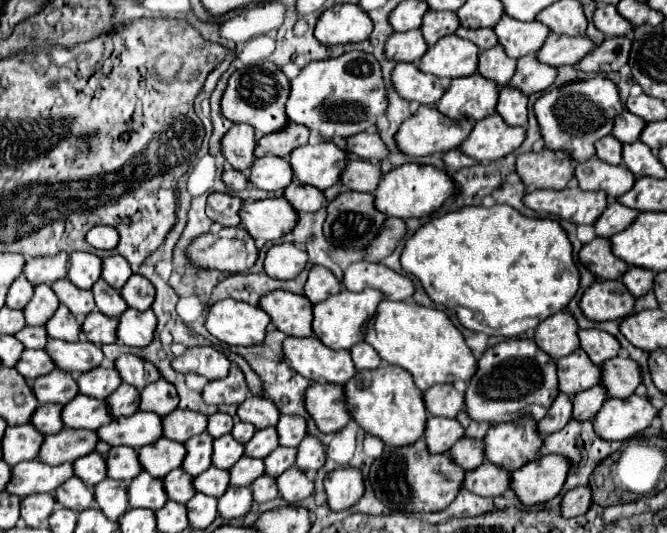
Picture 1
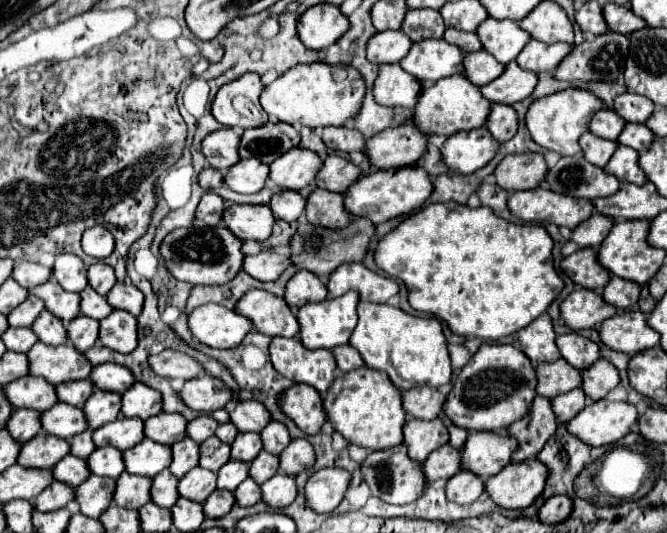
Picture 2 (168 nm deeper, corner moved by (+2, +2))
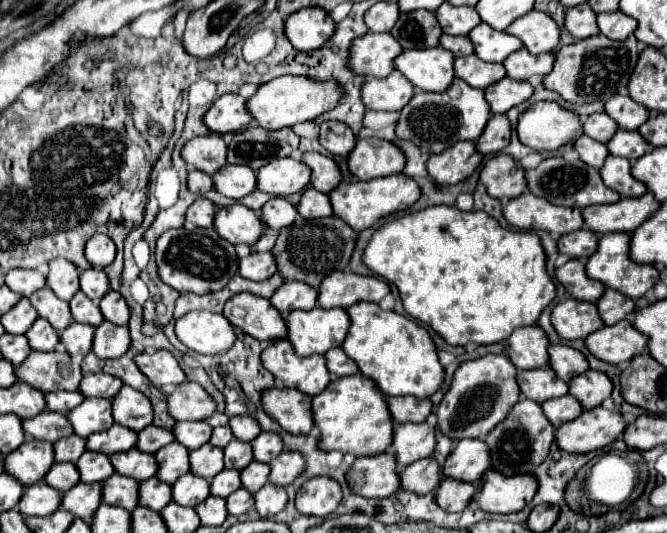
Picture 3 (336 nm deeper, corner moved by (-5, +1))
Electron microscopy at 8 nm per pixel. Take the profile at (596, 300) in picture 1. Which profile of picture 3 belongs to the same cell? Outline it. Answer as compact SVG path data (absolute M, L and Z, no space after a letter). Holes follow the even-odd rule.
M575 298L559 302L551 312L551 322L563 340L587 338L591 332L605 326L593 302L579 302Z

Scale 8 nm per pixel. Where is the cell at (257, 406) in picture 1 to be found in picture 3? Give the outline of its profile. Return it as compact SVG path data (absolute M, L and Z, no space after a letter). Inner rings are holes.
M243 414L243 416L233 416L229 420L229 426L235 434L237 440L243 440L243 442L251 442L253 438L257 438L257 434L261 434L261 426L259 422L249 416L249 414Z

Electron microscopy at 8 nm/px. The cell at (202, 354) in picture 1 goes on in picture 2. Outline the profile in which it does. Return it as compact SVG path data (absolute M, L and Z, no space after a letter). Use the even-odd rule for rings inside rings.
M164 349L158 355L150 355L148 365L156 375L166 377L166 379L174 379L174 377L194 379L198 377L198 373L202 373L202 367L196 359L174 349Z

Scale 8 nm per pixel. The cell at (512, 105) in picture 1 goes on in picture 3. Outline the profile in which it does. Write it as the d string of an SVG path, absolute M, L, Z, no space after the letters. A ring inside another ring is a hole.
M495 114L489 118L483 134L477 138L477 150L481 150L481 154L485 156L499 152L509 144L509 136L511 136L509 118L505 114Z

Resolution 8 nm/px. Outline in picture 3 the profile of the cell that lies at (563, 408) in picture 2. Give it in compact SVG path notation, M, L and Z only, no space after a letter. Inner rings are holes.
M571 394L561 396L561 398L553 398L553 400L545 400L541 406L545 410L545 416L553 422L555 428L559 428L563 422L577 418L583 412L583 406Z

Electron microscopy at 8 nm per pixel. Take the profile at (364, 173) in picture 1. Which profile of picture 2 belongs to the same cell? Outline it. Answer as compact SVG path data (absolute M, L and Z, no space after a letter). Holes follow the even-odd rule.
M328 155L324 157L322 169L318 171L316 185L326 191L344 193L360 175L362 175L360 169L352 165L348 159L342 159L338 155Z

